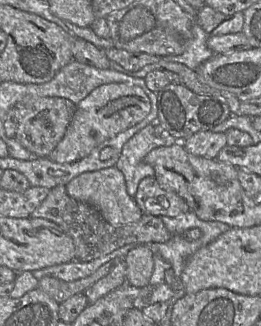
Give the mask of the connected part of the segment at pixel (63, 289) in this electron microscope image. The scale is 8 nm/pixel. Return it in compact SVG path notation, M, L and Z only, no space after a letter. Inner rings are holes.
M115 258L100 266L88 277L71 282L65 282L54 277L43 277L38 282L38 288L49 295L58 304L63 303L75 294L84 293L101 278L105 277L124 258Z

